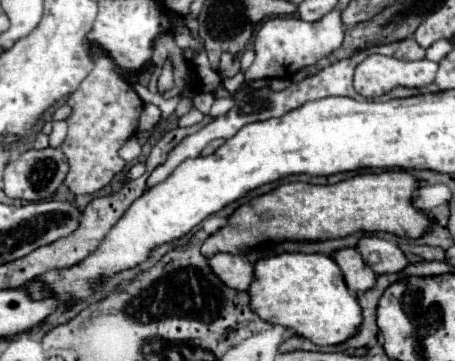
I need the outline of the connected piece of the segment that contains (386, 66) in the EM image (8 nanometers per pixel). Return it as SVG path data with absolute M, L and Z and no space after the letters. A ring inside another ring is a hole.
M369 56L355 70L355 90L367 98L377 98L397 86L427 86L433 82L435 72L437 64L429 60L401 62L389 56Z

